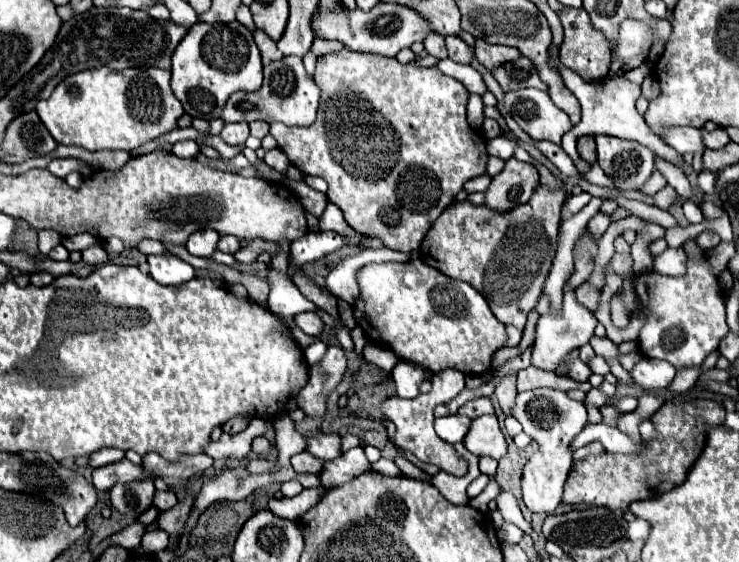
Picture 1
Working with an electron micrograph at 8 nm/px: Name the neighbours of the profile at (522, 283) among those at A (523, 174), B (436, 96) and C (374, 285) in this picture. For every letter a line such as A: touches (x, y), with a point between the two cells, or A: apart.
A: touches (512, 208)
B: touches (431, 225)
C: touches (469, 284)

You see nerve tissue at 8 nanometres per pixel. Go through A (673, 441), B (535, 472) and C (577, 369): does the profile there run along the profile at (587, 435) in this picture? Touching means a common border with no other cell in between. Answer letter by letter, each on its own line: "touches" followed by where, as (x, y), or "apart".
A: touches (624, 453)
B: touches (576, 436)
C: apart

